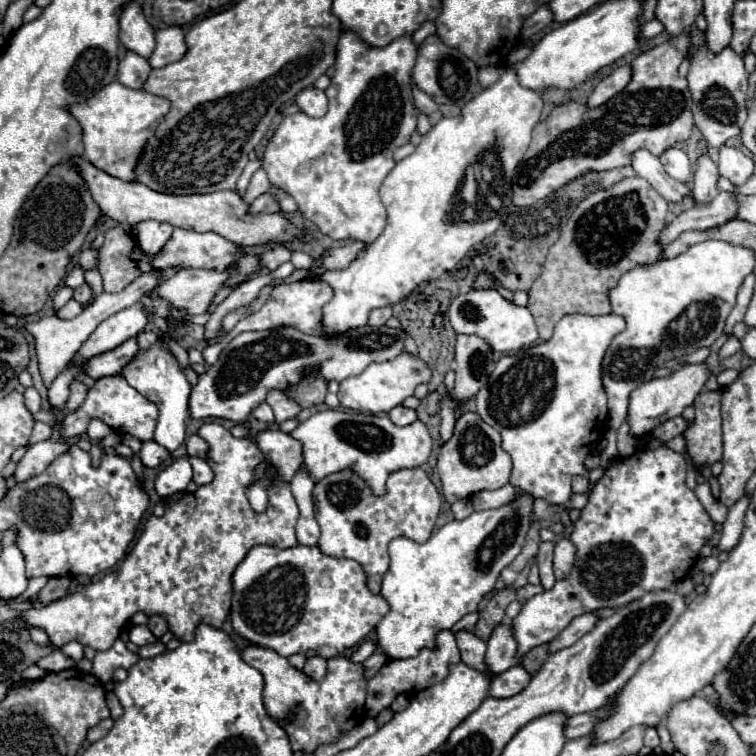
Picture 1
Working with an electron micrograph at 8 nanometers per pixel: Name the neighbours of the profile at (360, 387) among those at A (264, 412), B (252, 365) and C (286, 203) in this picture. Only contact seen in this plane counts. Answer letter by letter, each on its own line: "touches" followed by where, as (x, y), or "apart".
A: apart
B: touches (369, 364)
C: apart

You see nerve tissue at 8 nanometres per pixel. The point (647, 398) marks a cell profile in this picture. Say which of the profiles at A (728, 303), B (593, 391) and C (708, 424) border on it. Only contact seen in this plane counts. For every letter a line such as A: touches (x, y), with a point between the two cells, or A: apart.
A: touches (632, 392)
B: apart
C: touches (697, 395)

